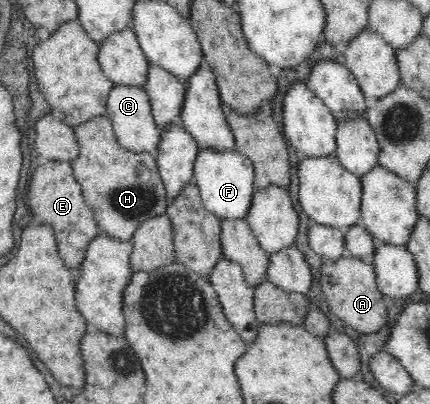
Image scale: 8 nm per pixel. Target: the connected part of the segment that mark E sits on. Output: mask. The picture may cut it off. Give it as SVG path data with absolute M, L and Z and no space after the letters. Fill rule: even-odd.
M50 160L36 168L29 183L29 192L25 196L27 208L32 215L38 214L46 224L53 227L57 250L64 264L69 268L79 268L85 261L85 250L89 242L101 231L95 222L92 208L86 203L81 186L75 179L71 164L64 160Z

